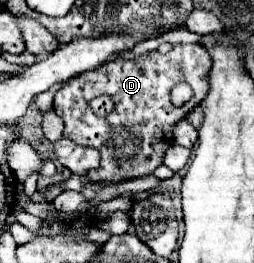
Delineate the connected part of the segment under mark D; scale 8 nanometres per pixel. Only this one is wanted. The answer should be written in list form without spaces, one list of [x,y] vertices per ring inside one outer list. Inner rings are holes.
[[[179,44],[169,54],[155,50],[131,60],[109,60],[97,70],[83,72],[67,80],[55,94],[55,112],[59,116],[63,114],[65,122],[63,136],[71,138],[75,144],[101,148],[103,142],[111,142],[111,138],[123,134],[125,142],[123,146],[119,144],[119,150],[115,150],[119,166],[129,168],[129,160],[133,158],[155,160],[155,166],[159,166],[165,150],[173,144],[173,124],[187,116],[207,96],[211,64],[213,60],[201,44]],[[179,82],[187,82],[193,88],[193,98],[185,102],[183,108],[175,108],[171,102],[171,88]],[[99,94],[107,94],[115,102],[115,110],[109,118],[97,118],[89,110],[89,100]]]

